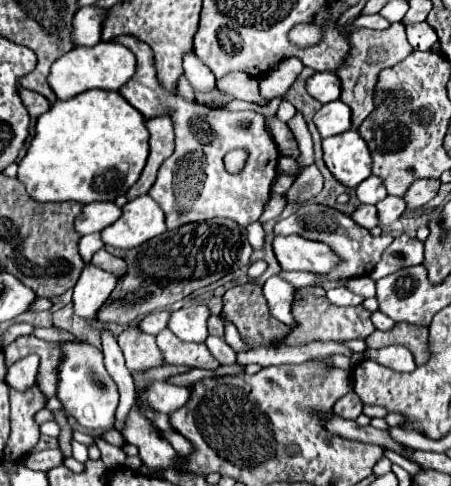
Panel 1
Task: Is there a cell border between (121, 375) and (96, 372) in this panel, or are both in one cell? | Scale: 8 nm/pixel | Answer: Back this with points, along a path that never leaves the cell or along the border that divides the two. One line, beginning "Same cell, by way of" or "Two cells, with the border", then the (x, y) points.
Two cells, with the border (103, 351), (107, 372), (117, 383), (120, 394), (114, 430)

